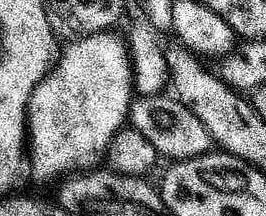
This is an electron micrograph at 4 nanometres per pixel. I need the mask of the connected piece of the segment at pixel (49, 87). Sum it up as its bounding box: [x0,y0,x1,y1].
[27,32,135,184]

